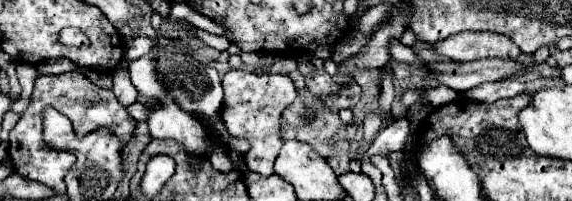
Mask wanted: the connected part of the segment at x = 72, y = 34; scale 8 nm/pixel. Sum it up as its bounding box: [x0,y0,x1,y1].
[61,27,89,49]

